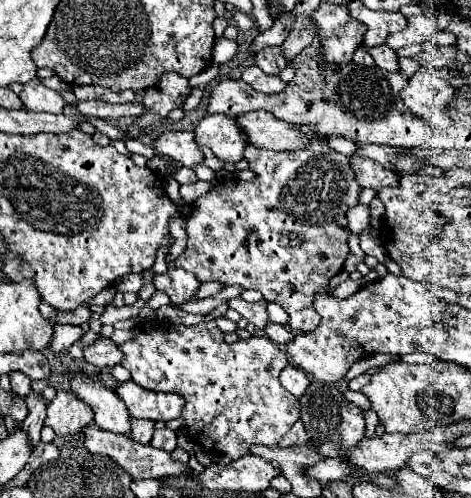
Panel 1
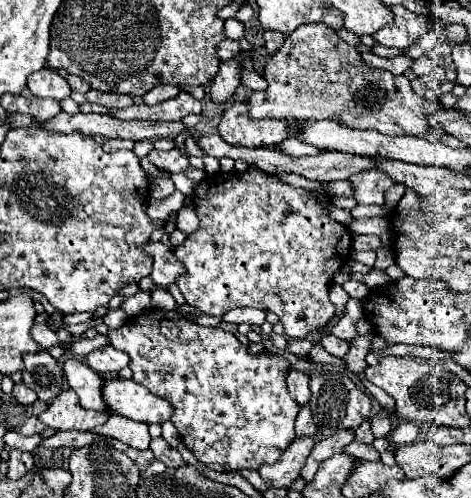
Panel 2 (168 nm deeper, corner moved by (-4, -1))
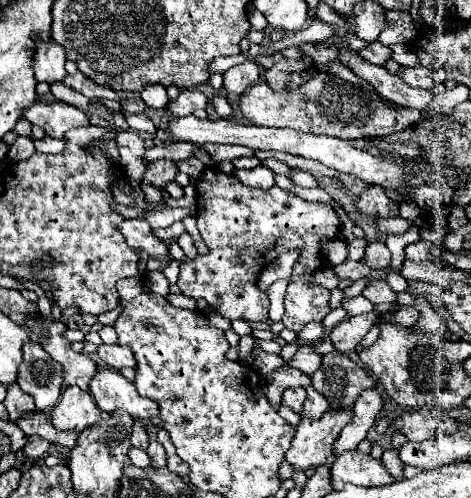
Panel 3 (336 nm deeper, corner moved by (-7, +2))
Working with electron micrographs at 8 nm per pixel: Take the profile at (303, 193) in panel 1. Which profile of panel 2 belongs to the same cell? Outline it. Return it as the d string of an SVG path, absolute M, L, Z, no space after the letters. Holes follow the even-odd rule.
M249 168L245 174L219 172L215 176L205 176L197 184L193 208L201 226L173 252L185 266L185 274L181 274L175 284L187 304L211 316L223 316L227 310L243 306L269 310L281 318L287 338L307 338L309 332L335 316L335 306L329 300L329 286L333 274L347 260L351 232L345 224L331 220L327 210L309 198L309 190L283 184L255 168Z

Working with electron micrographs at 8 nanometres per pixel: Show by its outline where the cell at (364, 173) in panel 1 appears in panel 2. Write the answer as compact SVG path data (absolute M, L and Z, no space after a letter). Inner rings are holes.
M365 170L365 172L359 172L359 174L353 174L349 178L351 186L353 186L353 192L355 192L355 200L359 204L377 204L377 206L383 206L385 204L385 192L393 186L393 182L377 172L377 170Z

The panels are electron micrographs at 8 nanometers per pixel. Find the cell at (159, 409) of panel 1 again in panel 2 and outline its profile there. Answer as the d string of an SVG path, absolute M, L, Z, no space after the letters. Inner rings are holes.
M109 378L103 382L101 394L111 412L117 412L137 422L161 424L169 420L173 414L173 408L169 402L165 402L163 398L157 398L145 386L133 380L123 380L123 378L111 380Z

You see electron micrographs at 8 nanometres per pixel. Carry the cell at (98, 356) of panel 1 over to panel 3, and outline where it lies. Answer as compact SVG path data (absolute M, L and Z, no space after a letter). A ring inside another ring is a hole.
M100 345L96 349L96 355L102 359L102 363L106 363L110 369L122 369L122 367L136 367L134 355L128 347L120 347L120 345Z

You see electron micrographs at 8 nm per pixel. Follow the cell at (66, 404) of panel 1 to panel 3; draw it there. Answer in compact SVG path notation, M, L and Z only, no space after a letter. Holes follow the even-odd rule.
M66 387L60 401L52 409L52 425L56 429L66 429L80 433L92 423L108 419L108 413L100 411L94 399L80 391L80 387Z

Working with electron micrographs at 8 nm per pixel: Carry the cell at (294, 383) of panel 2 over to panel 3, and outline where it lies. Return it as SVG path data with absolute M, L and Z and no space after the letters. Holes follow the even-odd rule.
M288 387L282 393L282 403L288 405L290 409L294 409L296 413L300 413L304 399L306 399L306 389L302 389L302 387Z

